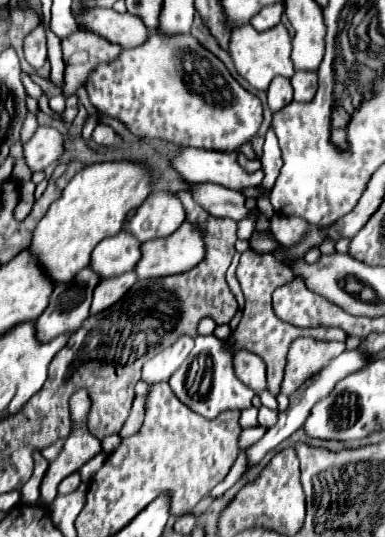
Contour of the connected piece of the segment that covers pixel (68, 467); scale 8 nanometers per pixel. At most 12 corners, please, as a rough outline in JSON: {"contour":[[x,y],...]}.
{"contour":[[89,395],[71,397],[73,431],[39,487],[49,505],[57,485],[101,451],[87,431]]}

